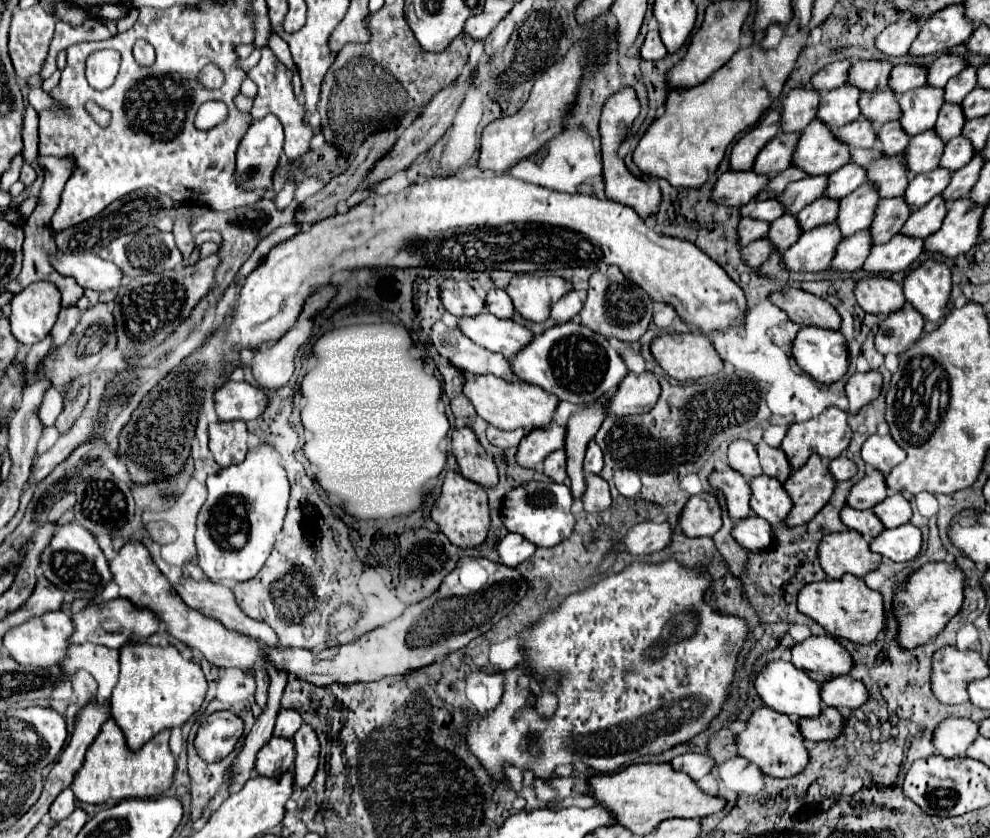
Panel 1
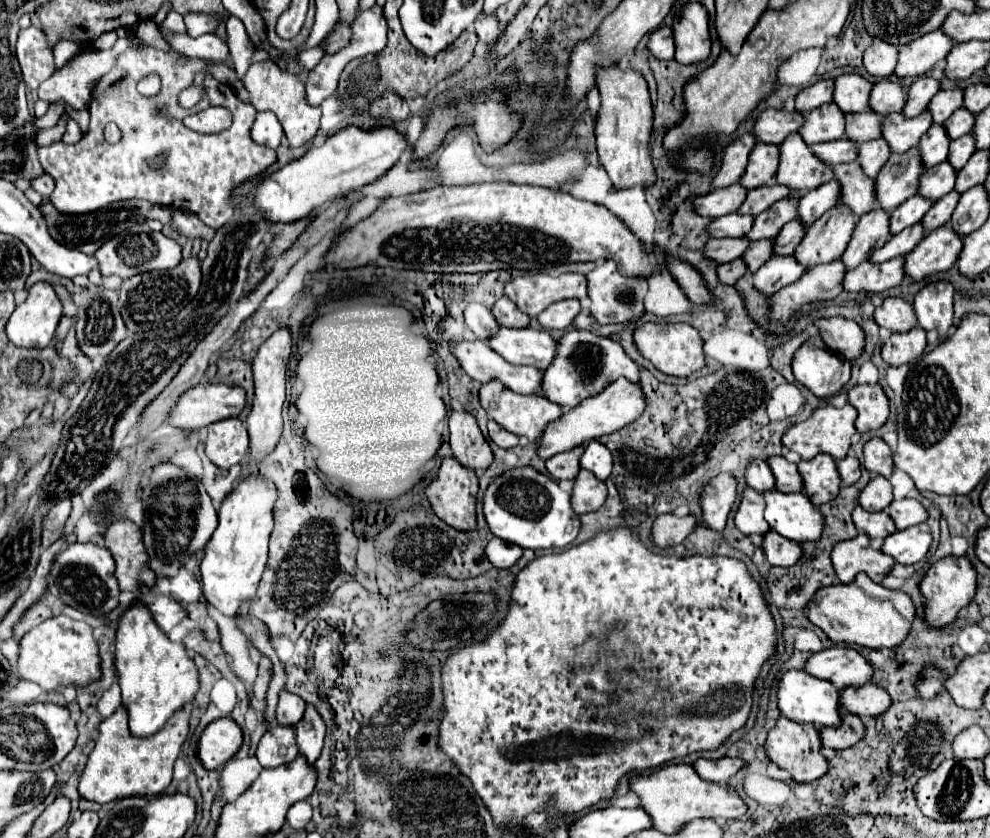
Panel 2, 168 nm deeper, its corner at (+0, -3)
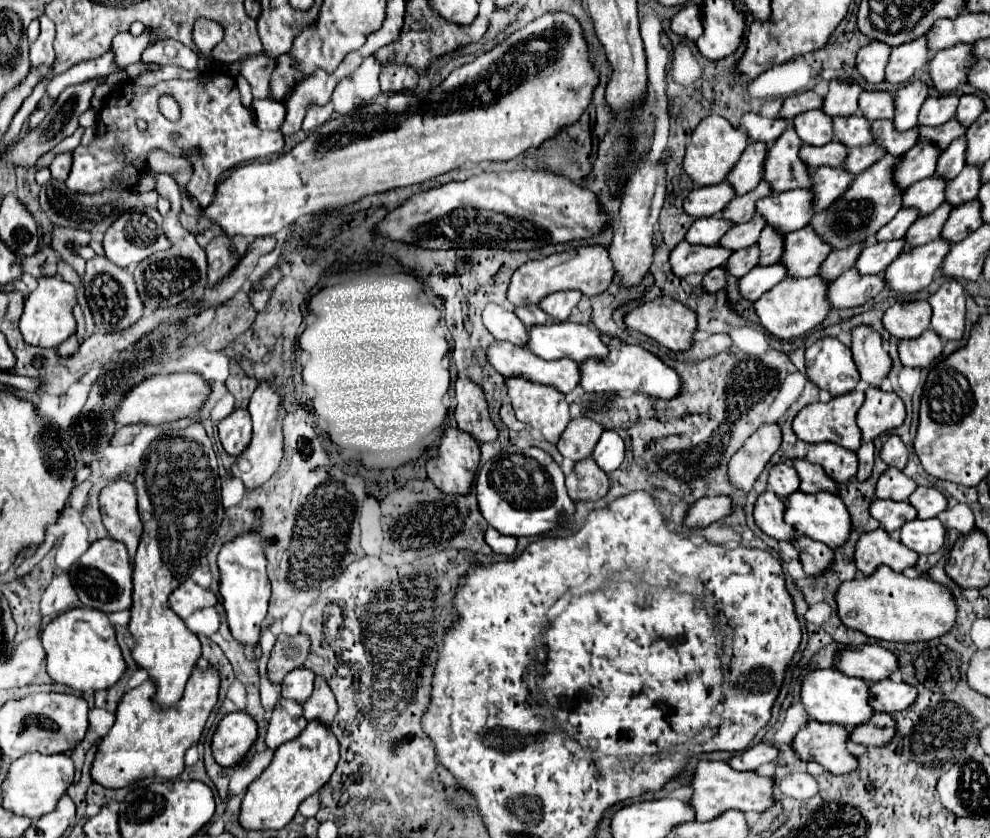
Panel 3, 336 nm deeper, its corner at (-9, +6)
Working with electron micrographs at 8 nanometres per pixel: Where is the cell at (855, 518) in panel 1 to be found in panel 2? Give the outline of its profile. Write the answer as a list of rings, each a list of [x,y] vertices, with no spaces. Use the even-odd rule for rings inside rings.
[[[857,507],[853,511],[853,523],[859,531],[867,533],[871,539],[875,537],[889,537],[891,533],[897,531],[893,519],[889,519],[889,513],[885,511],[877,511],[877,513],[869,513],[863,507]]]

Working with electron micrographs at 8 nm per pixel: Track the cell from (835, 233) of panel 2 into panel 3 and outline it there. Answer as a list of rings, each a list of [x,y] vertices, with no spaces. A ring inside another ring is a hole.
[[[808,226],[796,232],[786,234],[786,246],[784,246],[782,264],[788,268],[790,276],[814,276],[822,268],[824,258],[834,250],[830,244],[822,242],[814,230]]]

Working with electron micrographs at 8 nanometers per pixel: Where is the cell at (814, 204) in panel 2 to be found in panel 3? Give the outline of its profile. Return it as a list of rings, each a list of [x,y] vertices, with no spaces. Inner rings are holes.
[[[806,188],[772,194],[758,202],[758,212],[778,232],[786,234],[792,230],[800,230],[814,216],[814,192]]]

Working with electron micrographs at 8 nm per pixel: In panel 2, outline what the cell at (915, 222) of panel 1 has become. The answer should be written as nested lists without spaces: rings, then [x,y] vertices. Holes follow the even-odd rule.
[[[913,225],[913,227],[907,227],[905,231],[897,233],[895,237],[891,237],[883,247],[875,249],[871,255],[869,255],[869,261],[873,265],[877,263],[883,263],[883,261],[889,261],[889,259],[895,259],[899,255],[907,255],[909,251],[913,251],[913,247],[923,239],[923,231],[921,231],[921,225]]]

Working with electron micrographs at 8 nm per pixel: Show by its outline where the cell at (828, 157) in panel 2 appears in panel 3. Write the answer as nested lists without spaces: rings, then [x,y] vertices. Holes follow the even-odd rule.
[[[828,142],[826,146],[802,146],[800,150],[800,158],[812,166],[812,168],[820,168],[820,166],[836,166],[840,168],[846,160],[846,146],[842,146],[842,142]]]

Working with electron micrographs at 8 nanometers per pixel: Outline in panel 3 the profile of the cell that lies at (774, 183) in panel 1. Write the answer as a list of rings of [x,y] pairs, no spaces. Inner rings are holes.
[[[760,182],[756,190],[748,192],[748,194],[742,194],[742,196],[736,196],[728,206],[726,210],[722,210],[722,216],[740,224],[740,222],[748,222],[754,218],[756,214],[756,202],[770,196],[770,186],[766,186],[766,182]]]

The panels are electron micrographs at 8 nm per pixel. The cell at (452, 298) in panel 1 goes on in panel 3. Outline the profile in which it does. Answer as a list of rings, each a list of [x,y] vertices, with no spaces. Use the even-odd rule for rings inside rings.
[[[490,304],[482,312],[482,322],[496,340],[506,340],[518,346],[526,344],[526,326],[516,318],[512,310],[506,310],[498,304]]]

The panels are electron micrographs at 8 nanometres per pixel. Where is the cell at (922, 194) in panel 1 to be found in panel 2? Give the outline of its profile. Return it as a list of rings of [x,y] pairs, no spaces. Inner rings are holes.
[[[913,195],[901,207],[897,207],[897,211],[893,211],[893,215],[889,215],[889,233],[897,235],[899,231],[919,223],[921,217],[929,211],[931,205],[933,203],[929,203],[927,199],[921,199],[919,195]]]

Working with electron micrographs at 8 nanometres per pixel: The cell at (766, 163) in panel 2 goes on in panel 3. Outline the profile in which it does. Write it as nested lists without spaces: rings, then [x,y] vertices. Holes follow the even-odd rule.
[[[750,142],[738,164],[728,174],[728,182],[734,186],[736,194],[746,194],[754,190],[762,180],[762,162],[766,162],[766,144]]]

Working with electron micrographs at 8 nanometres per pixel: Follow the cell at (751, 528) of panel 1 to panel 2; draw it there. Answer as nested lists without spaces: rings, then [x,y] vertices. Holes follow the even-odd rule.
[[[769,531],[763,537],[763,551],[765,551],[767,561],[775,567],[797,565],[803,557],[803,549],[799,543],[793,543],[789,539],[777,535],[775,531]]]

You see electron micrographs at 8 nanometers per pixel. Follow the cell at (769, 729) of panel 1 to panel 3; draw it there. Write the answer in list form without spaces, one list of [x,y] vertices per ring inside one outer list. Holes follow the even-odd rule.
[[[808,720],[808,724],[802,730],[798,730],[798,734],[794,736],[792,748],[794,748],[794,752],[802,760],[806,760],[806,762],[818,762],[830,774],[846,774],[846,772],[856,770],[856,766],[858,766],[856,758],[844,746],[846,740],[848,740],[848,730],[844,726],[838,726],[838,724],[820,724],[820,722]]]

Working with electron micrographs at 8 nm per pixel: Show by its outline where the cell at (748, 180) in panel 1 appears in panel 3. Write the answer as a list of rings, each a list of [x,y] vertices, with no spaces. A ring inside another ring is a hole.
[[[730,182],[694,188],[688,194],[688,198],[684,200],[684,210],[694,218],[714,216],[714,214],[720,214],[734,196],[736,194],[734,194],[734,188],[730,186]]]

